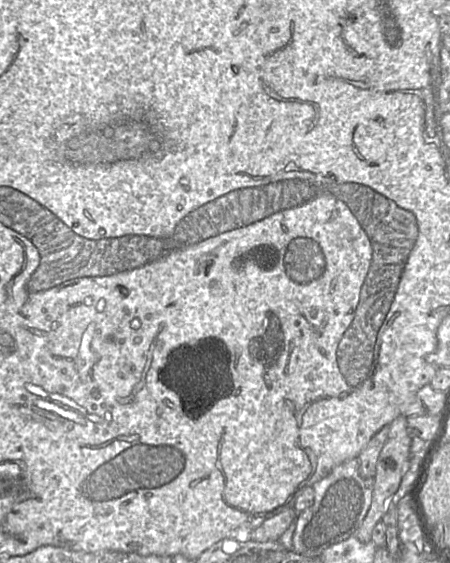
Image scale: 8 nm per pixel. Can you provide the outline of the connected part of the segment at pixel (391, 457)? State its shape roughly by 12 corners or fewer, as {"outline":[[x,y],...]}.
{"outline":[[407,417],[390,423],[370,508],[353,535],[371,541],[411,459]]}

